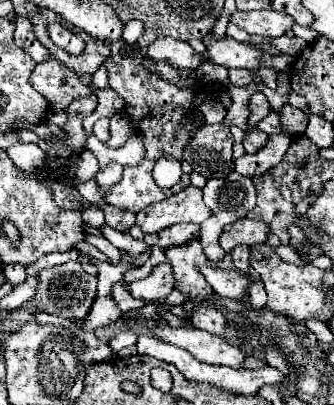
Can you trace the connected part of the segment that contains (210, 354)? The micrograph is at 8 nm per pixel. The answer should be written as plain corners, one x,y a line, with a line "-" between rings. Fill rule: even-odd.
155,328
153,334
161,338
163,342
175,344
179,348
185,348
191,352
199,362
205,364
221,364
221,366
231,366
231,368
243,368
243,362
247,354
229,344
225,338
219,338
215,334
209,334
205,330
189,330
189,328

